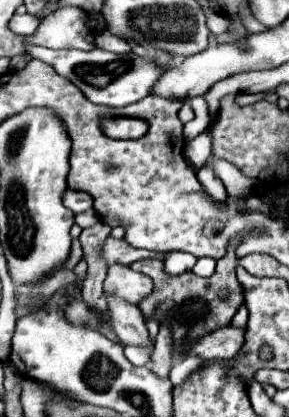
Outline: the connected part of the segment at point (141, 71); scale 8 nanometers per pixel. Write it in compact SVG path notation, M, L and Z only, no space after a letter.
M26 43L26 53L34 59L40 59L48 63L56 73L62 77L68 77L92 103L108 105L108 107L126 107L130 103L136 103L150 95L156 81L164 75L164 71L172 65L158 65L154 59L138 57L134 53L116 55L102 49L92 49L88 53L76 51L76 49L62 49L54 51L48 47L38 47L32 43Z

